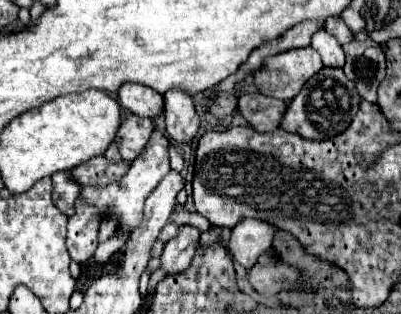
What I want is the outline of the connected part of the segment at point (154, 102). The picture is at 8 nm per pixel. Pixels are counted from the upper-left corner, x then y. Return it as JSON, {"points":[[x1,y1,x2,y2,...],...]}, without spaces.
{"points":[[127,83,119,89,119,103,139,117,155,119,163,113,163,95,137,83]]}

